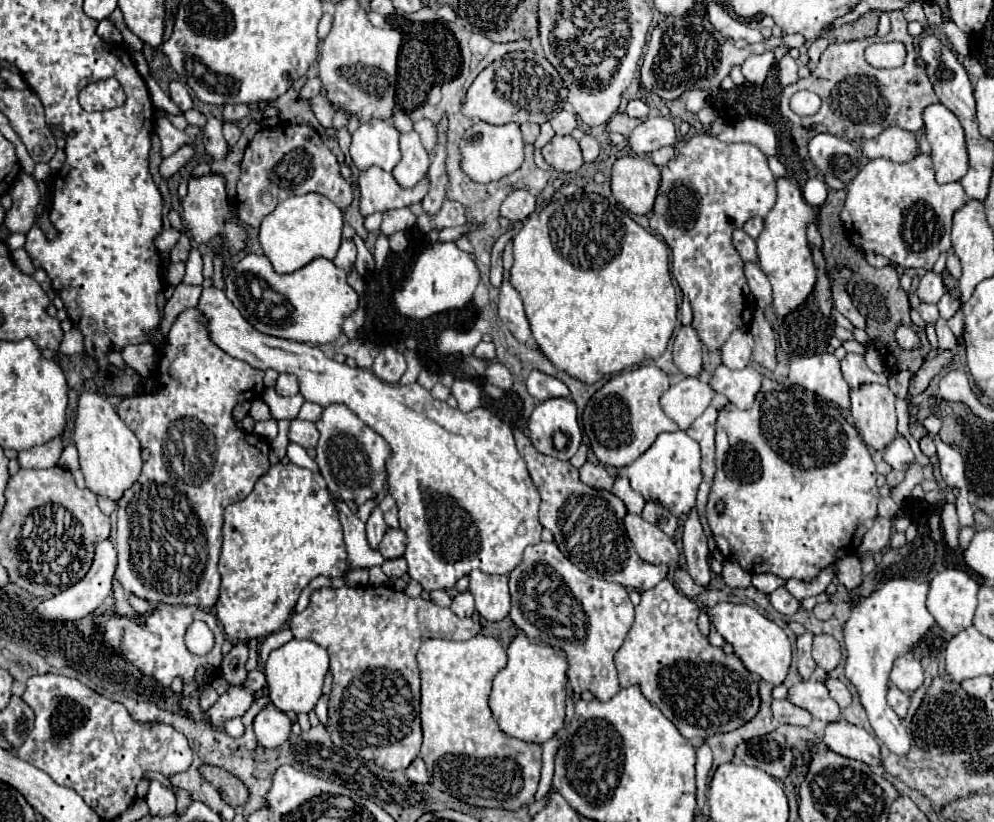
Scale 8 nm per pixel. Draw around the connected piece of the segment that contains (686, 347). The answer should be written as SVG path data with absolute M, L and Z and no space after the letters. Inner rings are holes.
M692 326L680 328L672 354L674 364L684 376L698 376L702 372L702 342Z

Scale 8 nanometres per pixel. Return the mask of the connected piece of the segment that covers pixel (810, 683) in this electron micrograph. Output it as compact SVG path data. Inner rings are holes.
M806 680L790 688L790 702L796 706L806 708L814 718L830 724L830 722L840 722L842 720L842 710L840 706L830 698L826 684L818 680Z

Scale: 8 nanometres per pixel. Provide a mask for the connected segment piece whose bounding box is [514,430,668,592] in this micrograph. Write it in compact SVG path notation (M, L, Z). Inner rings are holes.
M514 430L514 436L518 452L526 460L530 478L542 498L540 522L554 534L556 546L572 564L576 564L592 578L604 578L608 582L616 582L626 586L628 590L638 592L654 588L660 580L666 578L666 564L650 564L634 552L634 546L628 540L622 524L626 506L620 498L616 498L612 492L596 490L582 484L578 478L578 470L570 466L570 462L540 454L522 430Z

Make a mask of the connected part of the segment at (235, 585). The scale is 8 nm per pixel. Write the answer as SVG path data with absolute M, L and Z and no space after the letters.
M278 462L278 464L272 464L270 470L266 474L262 474L254 486L254 490L242 500L242 502L236 502L236 504L230 504L226 510L224 510L224 526L222 526L222 536L224 536L224 542L222 542L222 552L220 552L220 562L218 562L218 572L222 576L222 582L220 582L220 598L216 602L216 616L220 620L220 624L224 626L224 632L230 640L234 642L248 642L252 638L264 638L268 634L274 634L278 632L290 618L290 614L294 612L294 606L296 606L296 600L300 596L300 592L308 586L308 582L316 576L328 576L328 578L338 578L338 576L344 576L346 574L346 568L348 568L348 554L346 554L346 544L344 544L344 538L342 538L342 524L338 520L338 510L330 498L330 492L326 488L326 482L324 478L318 474L318 472L312 472L312 470L306 470L306 468L300 468L292 462Z

